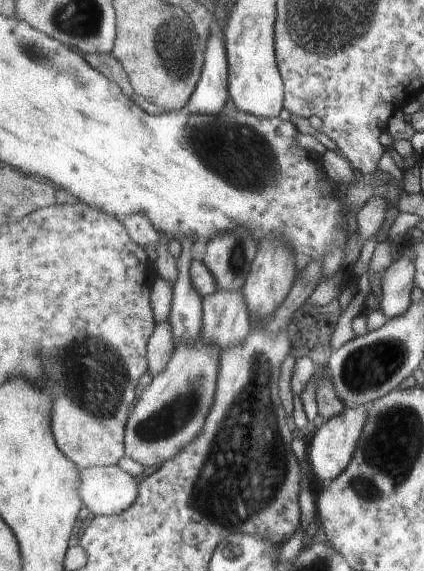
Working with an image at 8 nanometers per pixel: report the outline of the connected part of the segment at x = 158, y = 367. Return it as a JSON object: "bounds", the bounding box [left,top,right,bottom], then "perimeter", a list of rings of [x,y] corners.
{"bounds":[149,321,176,378],"perimeter":[[[170,321],[159,323],[149,342],[149,373],[154,378],[168,369],[176,350],[176,335]]]}

